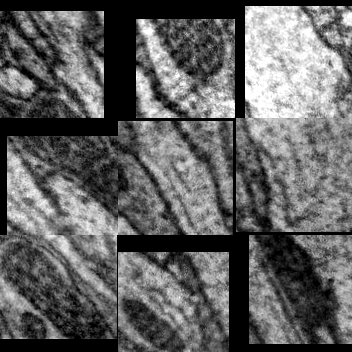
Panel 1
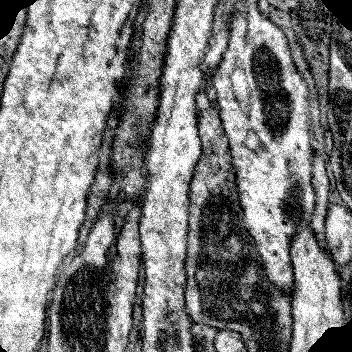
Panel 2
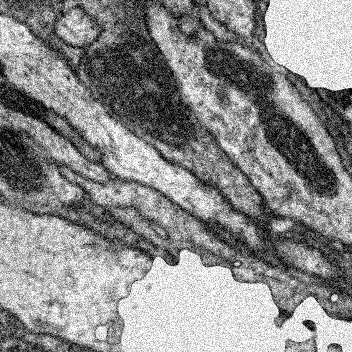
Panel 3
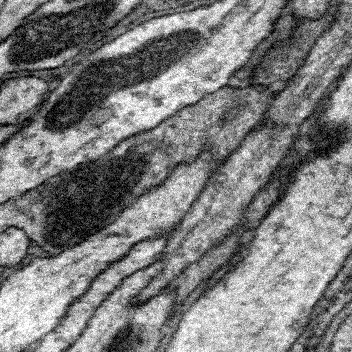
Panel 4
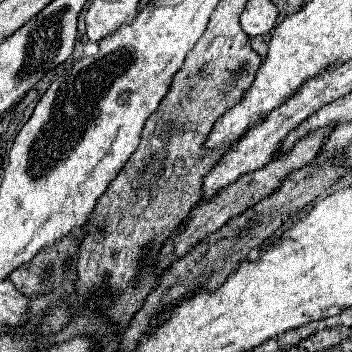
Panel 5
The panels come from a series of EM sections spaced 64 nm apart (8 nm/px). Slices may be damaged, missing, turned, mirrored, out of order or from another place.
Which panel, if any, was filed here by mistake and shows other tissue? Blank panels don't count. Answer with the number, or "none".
none

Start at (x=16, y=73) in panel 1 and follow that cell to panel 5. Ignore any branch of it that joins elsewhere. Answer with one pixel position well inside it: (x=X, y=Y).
(x=260, y=16)

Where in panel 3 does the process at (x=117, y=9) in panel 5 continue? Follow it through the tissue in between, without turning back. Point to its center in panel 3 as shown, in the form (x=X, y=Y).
(x=230, y=5)

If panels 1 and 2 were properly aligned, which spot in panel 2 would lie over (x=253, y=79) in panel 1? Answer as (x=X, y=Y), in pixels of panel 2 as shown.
(x=65, y=217)

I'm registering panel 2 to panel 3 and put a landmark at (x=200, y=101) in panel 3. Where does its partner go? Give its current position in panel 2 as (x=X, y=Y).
(x=252, y=206)

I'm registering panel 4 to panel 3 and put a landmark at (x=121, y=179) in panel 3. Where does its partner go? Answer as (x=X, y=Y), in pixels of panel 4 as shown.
(x=174, y=232)

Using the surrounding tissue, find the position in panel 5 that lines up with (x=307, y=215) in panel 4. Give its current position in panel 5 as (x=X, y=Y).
(x=202, y=308)

